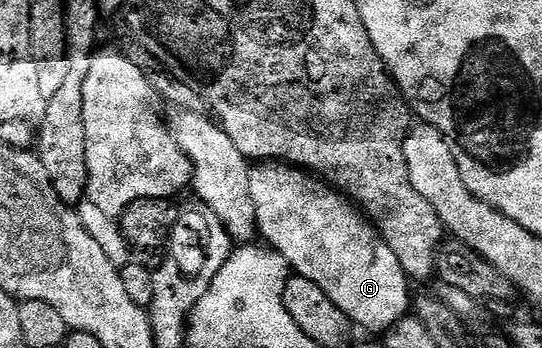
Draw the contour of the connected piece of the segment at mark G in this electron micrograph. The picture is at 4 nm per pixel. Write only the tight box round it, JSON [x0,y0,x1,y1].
[251,159,414,331]

